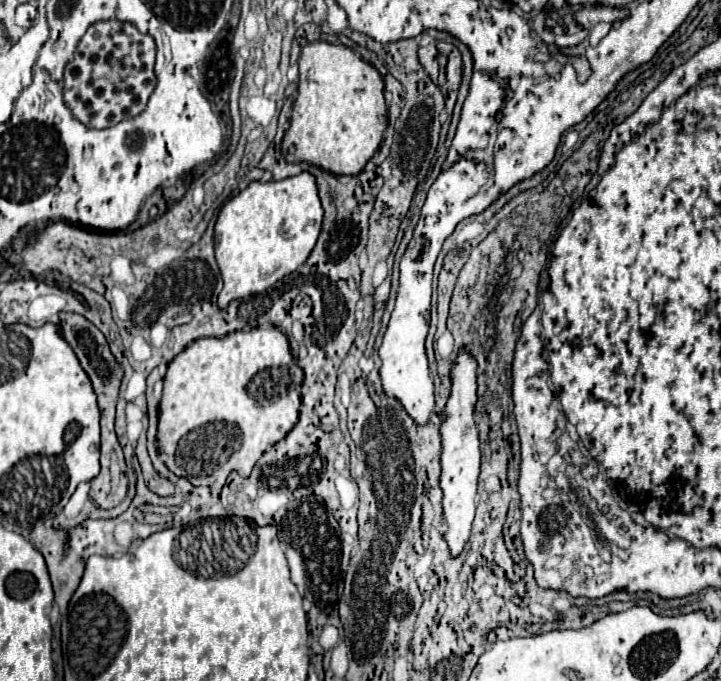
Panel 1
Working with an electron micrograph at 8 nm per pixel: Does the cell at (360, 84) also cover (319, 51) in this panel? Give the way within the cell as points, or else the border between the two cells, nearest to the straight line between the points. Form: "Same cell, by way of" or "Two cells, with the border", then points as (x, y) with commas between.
Same cell, by way of (353, 79)

